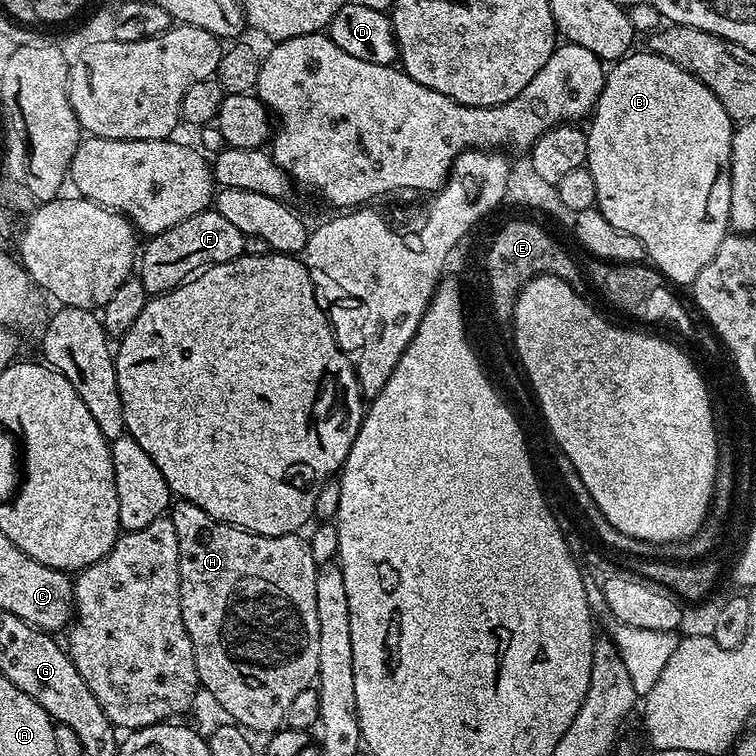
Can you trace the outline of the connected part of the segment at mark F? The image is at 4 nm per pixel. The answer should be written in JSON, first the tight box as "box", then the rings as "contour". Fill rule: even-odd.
{"box":[138,210,244,294],"contour":[[[215,210],[194,214],[194,218],[170,226],[170,230],[151,237],[147,243],[138,256],[138,279],[149,294],[168,292],[203,269],[244,255],[244,235],[238,226],[222,218],[222,214]]]}

